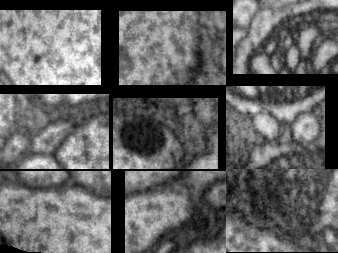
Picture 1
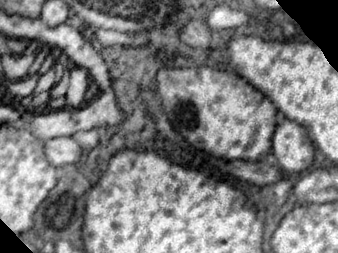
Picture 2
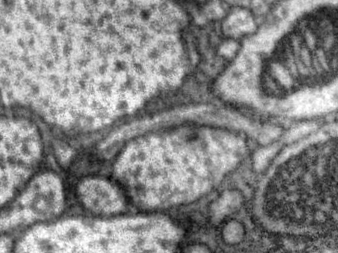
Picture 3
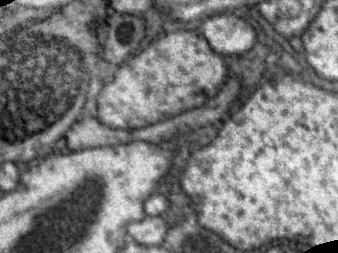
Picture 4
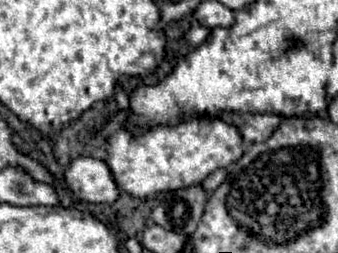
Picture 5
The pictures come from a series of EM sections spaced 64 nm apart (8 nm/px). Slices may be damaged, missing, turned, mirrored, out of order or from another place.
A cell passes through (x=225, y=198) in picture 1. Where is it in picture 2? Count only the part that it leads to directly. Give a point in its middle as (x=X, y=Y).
(x=197, y=33)

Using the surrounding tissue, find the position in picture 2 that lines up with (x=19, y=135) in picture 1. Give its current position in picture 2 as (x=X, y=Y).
(x=290, y=196)

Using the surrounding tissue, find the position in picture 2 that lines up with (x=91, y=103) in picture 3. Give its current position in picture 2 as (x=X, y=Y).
(x=222, y=210)

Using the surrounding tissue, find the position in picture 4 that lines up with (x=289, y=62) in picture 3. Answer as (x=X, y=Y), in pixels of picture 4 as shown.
(x=87, y=207)

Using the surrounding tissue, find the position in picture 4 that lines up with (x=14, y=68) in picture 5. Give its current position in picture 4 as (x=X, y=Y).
(x=328, y=121)

